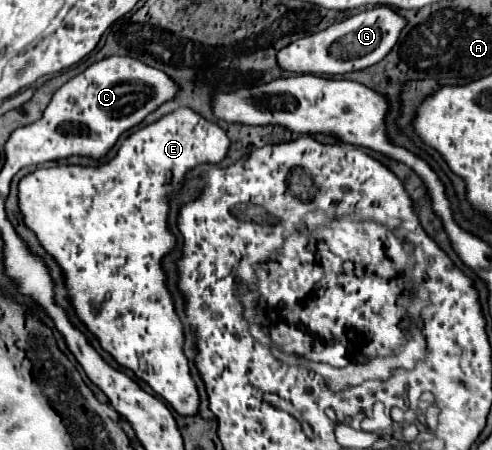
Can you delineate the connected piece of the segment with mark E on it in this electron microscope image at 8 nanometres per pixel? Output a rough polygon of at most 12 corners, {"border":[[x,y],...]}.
{"border":[[181,107],[19,181],[103,351],[199,413],[169,201],[229,137]]}

